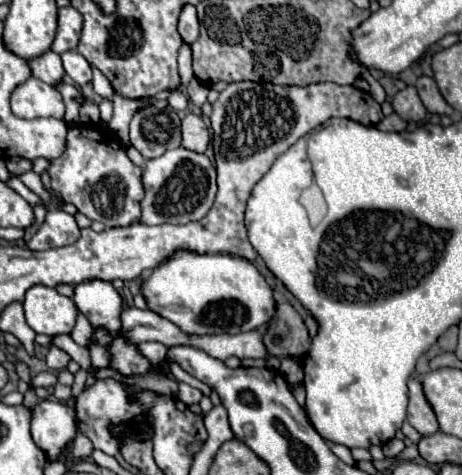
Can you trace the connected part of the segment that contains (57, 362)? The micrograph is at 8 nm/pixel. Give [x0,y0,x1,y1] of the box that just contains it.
[46,346,70,370]

